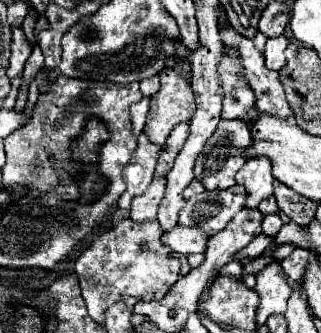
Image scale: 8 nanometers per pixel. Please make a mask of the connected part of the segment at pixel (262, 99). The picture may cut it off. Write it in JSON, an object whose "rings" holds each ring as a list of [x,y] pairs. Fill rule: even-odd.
{"rings":[[[218,22],[218,28],[220,28],[220,36],[224,44],[240,50],[240,58],[246,68],[244,76],[256,94],[256,108],[262,114],[272,114],[276,118],[290,118],[292,108],[286,102],[284,86],[280,84],[278,72],[268,70],[264,66],[262,52],[256,50],[252,40],[240,36],[228,22]]]}

